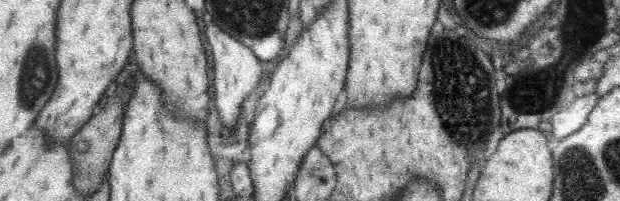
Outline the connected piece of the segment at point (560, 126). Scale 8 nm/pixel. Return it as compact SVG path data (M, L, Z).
M591 92L590 94L575 97L566 108L560 109L551 118L552 145L557 143L561 138L576 132L587 119L592 107L597 103L599 94Z

